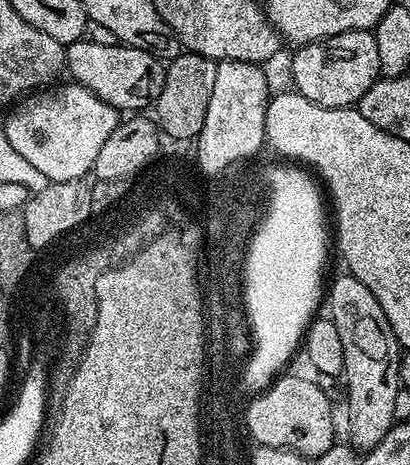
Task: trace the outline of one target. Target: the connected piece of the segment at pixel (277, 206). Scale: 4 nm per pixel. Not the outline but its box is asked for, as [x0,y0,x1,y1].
[245,162,331,397]

